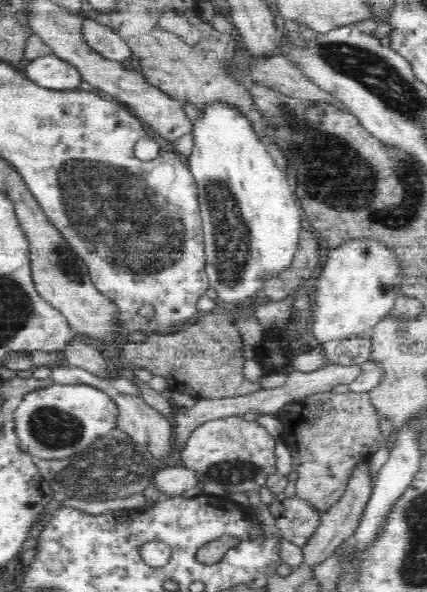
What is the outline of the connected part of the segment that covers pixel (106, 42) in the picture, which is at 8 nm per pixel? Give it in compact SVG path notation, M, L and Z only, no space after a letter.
M84 18L82 22L82 35L86 43L95 52L102 54L105 58L114 62L123 62L132 55L132 50L125 39L117 36L113 29L99 24L93 19Z

